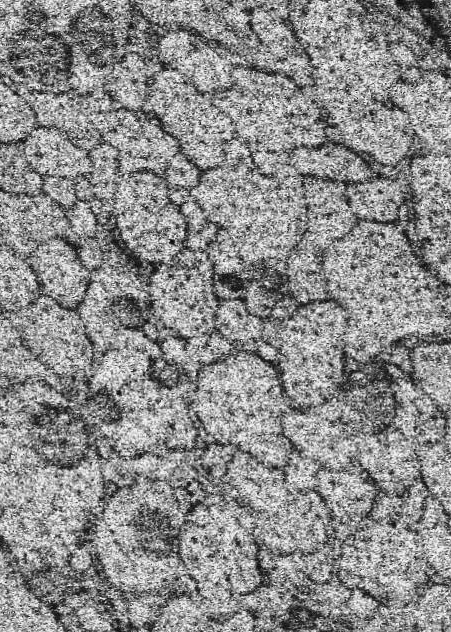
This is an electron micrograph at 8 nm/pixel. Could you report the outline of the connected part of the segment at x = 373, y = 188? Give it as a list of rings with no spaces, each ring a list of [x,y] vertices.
[[[380,177],[366,183],[350,183],[348,201],[358,221],[372,219],[378,223],[394,223],[404,197],[392,179]]]

